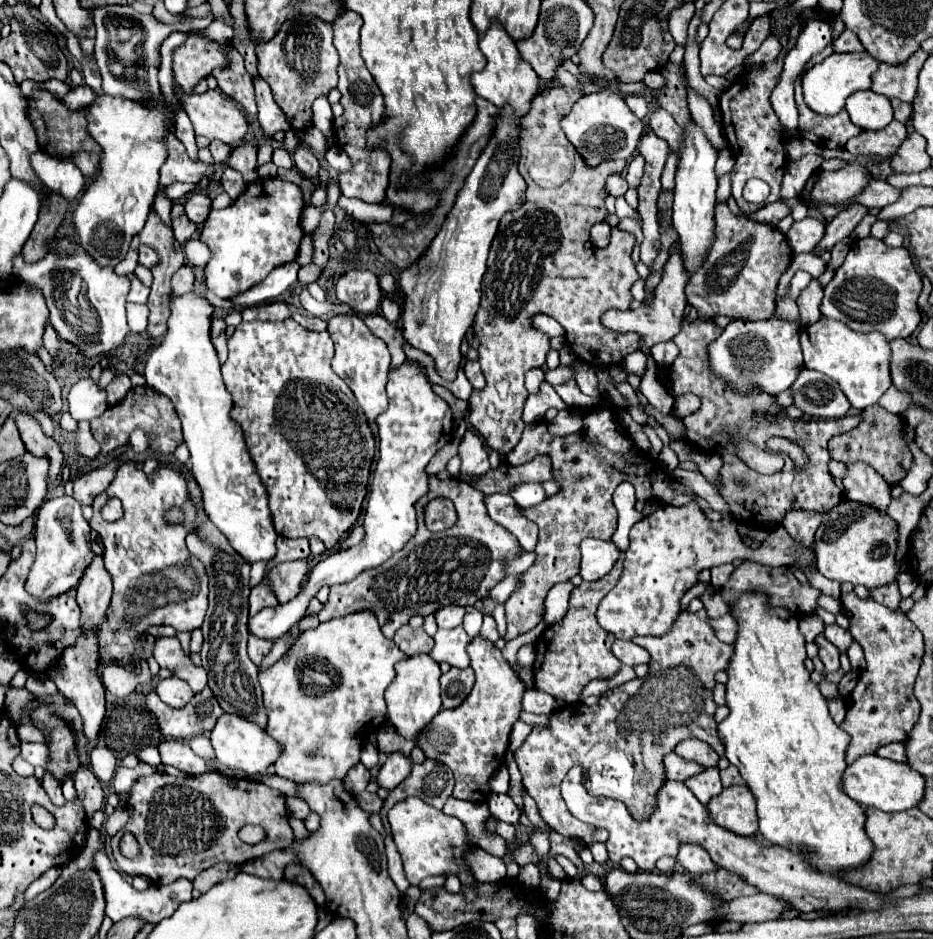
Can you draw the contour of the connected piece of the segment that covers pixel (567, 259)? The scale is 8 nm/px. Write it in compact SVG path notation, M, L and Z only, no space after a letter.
M580 82L580 90L574 90L574 88L564 88L564 86L544 86L534 102L532 102L532 110L528 116L522 118L522 140L520 140L520 174L524 176L526 184L528 184L528 190L526 190L526 204L524 208L520 208L518 212L512 212L512 220L506 220L506 216L502 218L500 222L500 230L492 242L492 250L490 250L490 258L488 258L488 270L484 274L484 280L482 280L482 302L480 302L480 310L476 314L476 320L474 320L474 332L476 336L480 338L480 364L482 364L482 372L486 376L486 386L478 392L472 392L468 404L470 404L470 424L480 432L480 436L486 440L486 444L490 448L496 448L500 454L502 454L502 460L504 460L504 454L508 450L512 450L518 440L520 440L520 434L524 430L524 422L522 422L522 406L524 406L524 400L528 396L528 390L524 386L524 374L530 370L530 368L538 368L538 350L536 350L536 342L538 342L538 332L532 328L530 324L530 318L538 312L542 314L548 314L548 316L554 316L564 328L566 328L566 334L568 334L568 346L570 350L582 360L582 362L590 362L592 366L604 366L604 364L612 364L612 362L618 362L622 356L628 356L630 352L638 350L638 334L636 332L626 332L626 334L618 334L618 332L612 332L608 328L604 328L602 324L602 314L608 312L610 308L630 308L630 300L632 300L632 292L630 292L630 286L638 280L638 272L636 272L636 266L632 262L632 244L634 244L634 236L628 234L628 232L622 232L620 228L614 228L612 230L612 240L608 244L608 248L584 248L586 242L590 240L590 228L596 224L596 218L604 218L606 216L606 206L604 206L604 196L606 196L606 190L604 190L604 184L606 184L606 178L608 174L612 172L622 172L626 162L620 162L620 160L606 160L606 162L600 162L598 166L588 166L584 162L584 158L578 154L578 150L572 146L572 142L566 138L562 126L560 126L560 120L572 110L574 102L580 100L580 96L584 96L584 84Z

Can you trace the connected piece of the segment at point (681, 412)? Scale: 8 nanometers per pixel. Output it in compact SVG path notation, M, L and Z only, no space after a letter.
M694 394L674 396L674 410L680 418L684 418L686 414L692 414L696 408L700 408L700 398L696 398Z

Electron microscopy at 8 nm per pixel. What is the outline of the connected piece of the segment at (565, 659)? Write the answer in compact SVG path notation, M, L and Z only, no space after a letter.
M622 560L614 564L614 568L596 582L582 582L570 594L570 608L566 616L546 628L536 646L534 660L534 688L552 694L564 702L578 702L584 686L594 678L610 678L620 670L620 660L610 652L610 644L614 636L608 634L596 620L596 608L600 600L616 586L622 572Z

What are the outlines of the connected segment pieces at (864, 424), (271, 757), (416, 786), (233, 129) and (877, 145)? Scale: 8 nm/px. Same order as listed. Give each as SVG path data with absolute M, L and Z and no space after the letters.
M868 406L860 412L860 424L844 434L838 434L830 438L828 450L834 460L852 464L852 462L864 462L872 466L888 484L898 484L904 480L910 464L912 464L912 452L902 440L902 430L904 430L904 420L880 406Z
M222 714L218 718L216 726L212 728L210 740L212 740L214 752L216 752L216 760L232 770L246 772L246 776L266 772L266 768L276 762L276 758L280 756L280 750L282 750L282 746L276 744L260 726L248 722L240 716L234 716L234 714Z
M426 760L422 764L414 762L410 776L398 788L390 790L388 798L382 804L380 814L382 814L384 830L390 834L390 826L384 820L386 820L386 810L390 810L396 802L408 796L418 796L430 806L442 808L448 796L452 794L452 788L454 788L454 776L446 764L436 762L436 760Z
M208 90L204 94L180 94L180 98L196 134L210 140L222 140L226 144L238 144L246 134L248 122L244 112L218 90Z
M892 120L884 130L864 130L856 138L848 140L846 150L854 156L858 154L880 154L880 156L892 156L898 152L902 142L908 136L908 128L904 122Z

